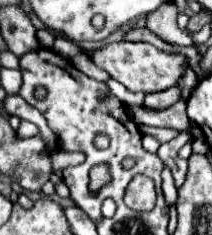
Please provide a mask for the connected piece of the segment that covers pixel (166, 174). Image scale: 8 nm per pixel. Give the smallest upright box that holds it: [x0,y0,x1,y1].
[162,167,178,206]

